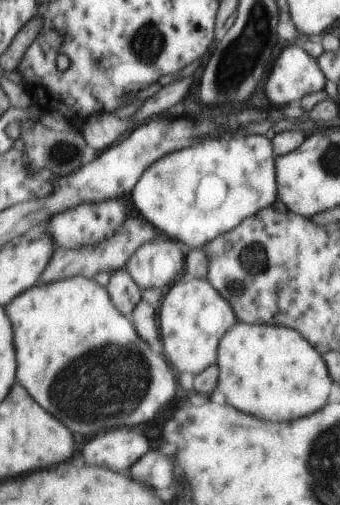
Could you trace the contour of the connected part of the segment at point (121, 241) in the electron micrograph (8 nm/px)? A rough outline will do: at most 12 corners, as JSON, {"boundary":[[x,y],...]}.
{"boundary":[[128,216],[100,244],[57,246],[41,280],[96,279],[124,269],[156,227]]}

